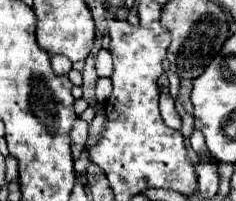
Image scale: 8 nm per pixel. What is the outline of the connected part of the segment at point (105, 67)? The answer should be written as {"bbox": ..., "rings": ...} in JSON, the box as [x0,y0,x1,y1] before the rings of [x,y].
{"bbox":[96,50,112,76],"rings":[[[100,50],[96,54],[96,70],[98,76],[112,76],[112,56],[108,50]]]}

